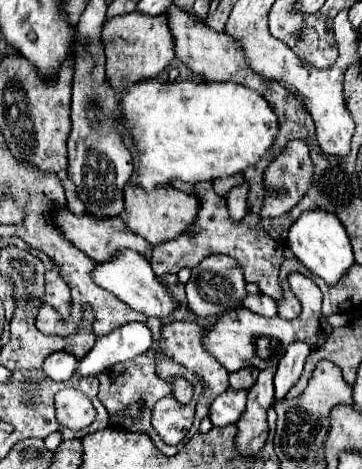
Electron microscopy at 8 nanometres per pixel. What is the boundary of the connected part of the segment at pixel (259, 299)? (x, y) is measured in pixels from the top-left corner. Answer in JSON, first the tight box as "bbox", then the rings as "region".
{"bbox":[242,284,278,318],"region":[[[248,284],[248,292],[254,295],[248,295],[242,300],[243,307],[267,318],[278,315],[276,302],[268,295],[261,293],[258,284]]]}

